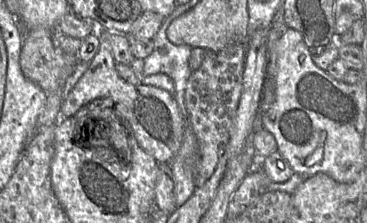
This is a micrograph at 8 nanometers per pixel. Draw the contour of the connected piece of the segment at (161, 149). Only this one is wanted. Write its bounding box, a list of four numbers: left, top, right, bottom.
[61,36,185,165]

